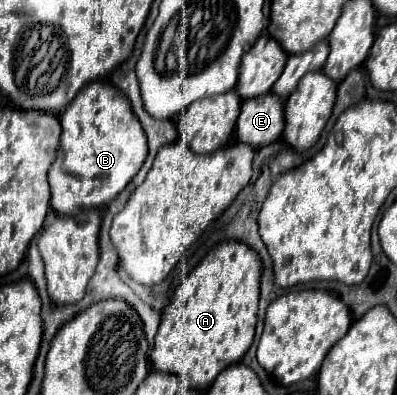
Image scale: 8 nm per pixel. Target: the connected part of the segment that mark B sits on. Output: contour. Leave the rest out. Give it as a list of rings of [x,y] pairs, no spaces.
[[[92,81],[66,107],[66,111],[60,115],[60,123],[62,123],[62,135],[58,143],[58,155],[48,171],[50,207],[54,207],[58,215],[72,215],[84,207],[104,209],[132,181],[132,177],[140,171],[148,155],[146,135],[144,135],[144,129],[140,127],[138,117],[128,105],[128,99],[124,97],[124,93],[120,93],[114,85],[106,81]]]

